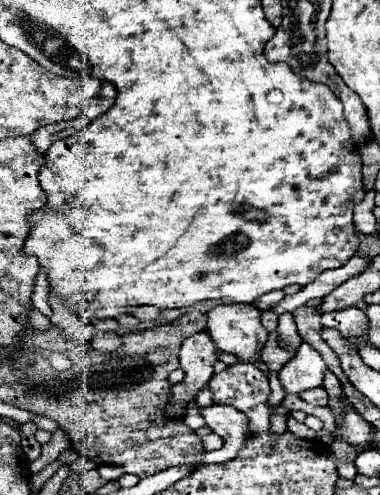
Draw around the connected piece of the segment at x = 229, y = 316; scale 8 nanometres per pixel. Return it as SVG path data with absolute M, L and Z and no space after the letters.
M221 305L221 307L215 307L207 317L209 317L207 331L209 331L213 343L217 345L217 349L235 355L241 363L253 363L253 365L257 365L261 361L261 349L263 349L269 333L265 331L265 327L259 321L261 313L259 313L257 307Z

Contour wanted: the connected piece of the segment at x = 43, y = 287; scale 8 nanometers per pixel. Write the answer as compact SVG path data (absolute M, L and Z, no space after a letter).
M39 273L35 281L35 295L33 295L33 305L37 311L43 315L51 317L51 307L49 307L49 287L47 287L47 275Z

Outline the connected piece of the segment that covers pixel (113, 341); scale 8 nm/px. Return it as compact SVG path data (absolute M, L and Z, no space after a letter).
M97 333L97 337L93 339L93 347L101 349L103 353L111 353L121 347L121 339L117 333Z

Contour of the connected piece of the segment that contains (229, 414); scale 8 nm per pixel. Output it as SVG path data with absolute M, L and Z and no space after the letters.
M227 405L205 407L201 409L201 415L207 427L225 441L221 451L207 453L205 463L221 463L239 457L239 451L253 437L249 429L249 419L241 411L235 411L235 407L227 407Z

